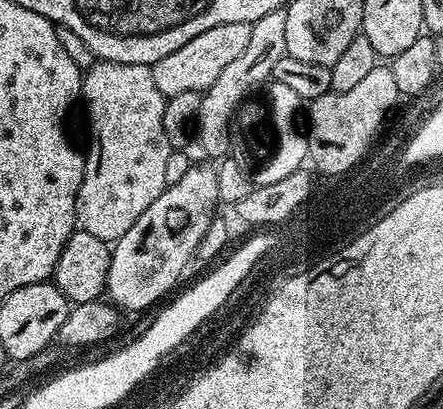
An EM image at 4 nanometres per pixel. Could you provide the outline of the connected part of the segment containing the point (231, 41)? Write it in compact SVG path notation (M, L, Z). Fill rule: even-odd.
M250 22L237 24L217 24L217 28L208 28L201 32L201 36L193 36L189 44L181 44L177 52L169 52L169 56L161 56L161 60L154 62L150 68L153 80L157 84L157 92L161 92L166 99L177 96L177 92L202 92L217 80L223 69L241 56L249 45Z

